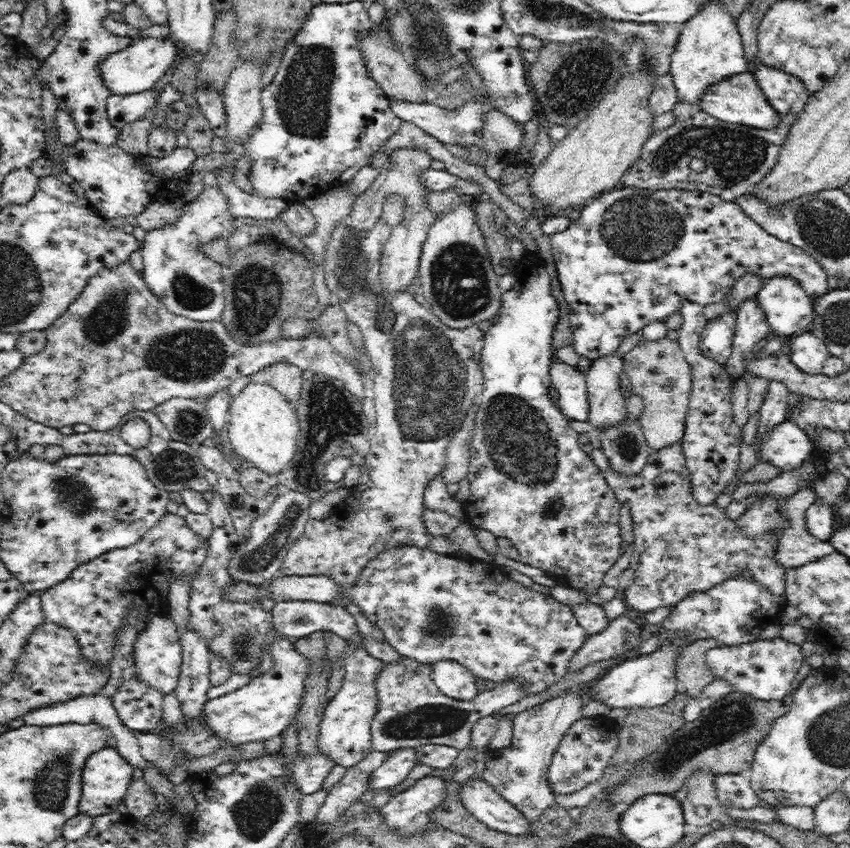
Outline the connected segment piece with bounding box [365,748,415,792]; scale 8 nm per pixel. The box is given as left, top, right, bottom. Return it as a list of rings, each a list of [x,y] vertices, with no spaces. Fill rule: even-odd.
[[[405,748],[394,751],[382,766],[365,779],[366,790],[379,792],[394,789],[408,776],[414,763],[414,749]]]

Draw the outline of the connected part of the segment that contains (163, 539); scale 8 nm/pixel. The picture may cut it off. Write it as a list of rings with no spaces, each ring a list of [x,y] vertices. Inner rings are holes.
[[[167,513],[141,541],[128,548],[112,549],[104,552],[104,554],[98,554],[96,558],[80,562],[78,566],[74,567],[74,570],[70,570],[70,574],[66,578],[39,592],[40,611],[42,611],[45,620],[57,622],[60,626],[67,626],[74,630],[78,635],[82,652],[90,661],[98,663],[98,665],[101,663],[106,665],[113,656],[114,632],[118,630],[118,626],[122,622],[124,606],[128,602],[139,604],[142,620],[139,622],[139,626],[144,624],[148,614],[167,612],[169,604],[167,597],[168,582],[172,576],[175,580],[179,573],[187,574],[190,582],[191,575],[202,564],[204,556],[206,556],[206,542],[200,543],[198,541],[184,518]]]

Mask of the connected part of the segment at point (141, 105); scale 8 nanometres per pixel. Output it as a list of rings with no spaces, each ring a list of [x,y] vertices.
[[[147,90],[128,96],[110,95],[106,98],[106,117],[108,123],[118,130],[124,124],[140,118],[148,106],[154,102],[154,92]]]

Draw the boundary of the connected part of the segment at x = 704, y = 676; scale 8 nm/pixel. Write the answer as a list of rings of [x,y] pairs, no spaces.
[[[698,640],[686,648],[678,660],[678,692],[688,699],[697,698],[702,690],[713,682],[711,672],[706,667],[706,652],[716,646],[724,646],[718,640]]]

